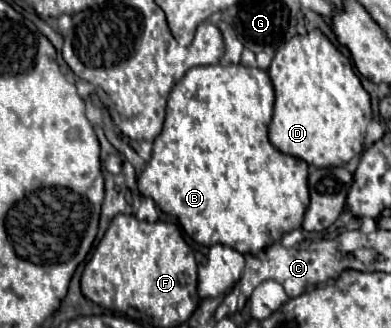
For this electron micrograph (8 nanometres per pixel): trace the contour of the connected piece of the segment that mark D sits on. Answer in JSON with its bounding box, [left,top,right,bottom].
[267,30,373,168]

